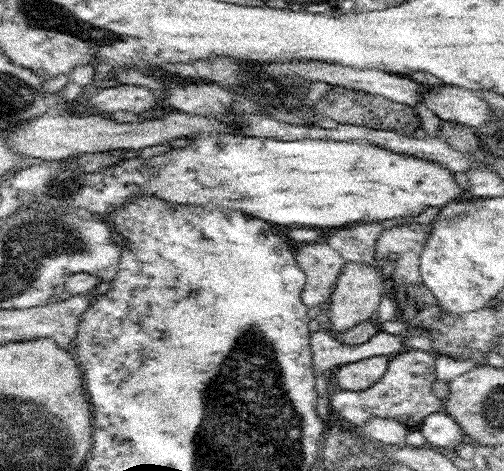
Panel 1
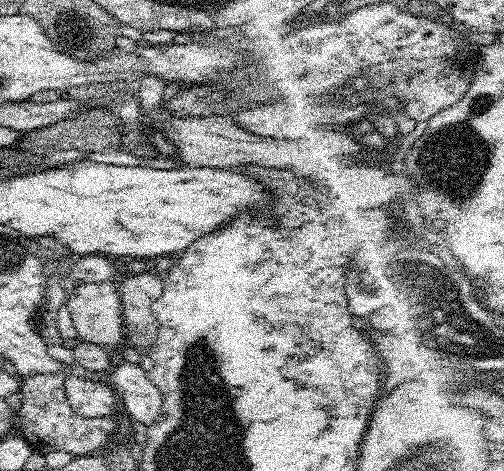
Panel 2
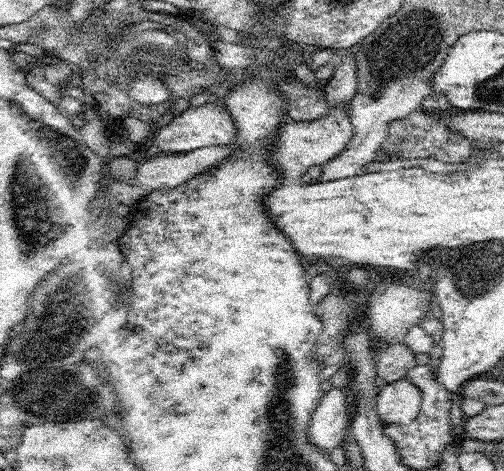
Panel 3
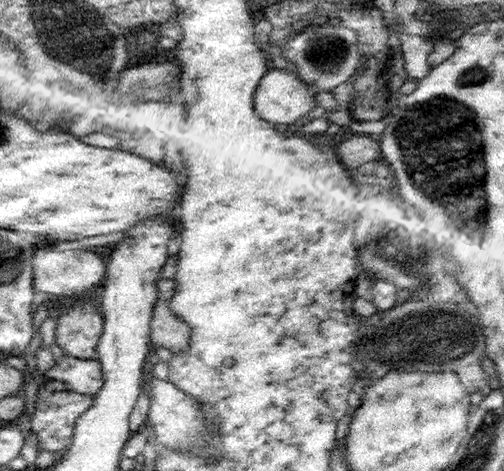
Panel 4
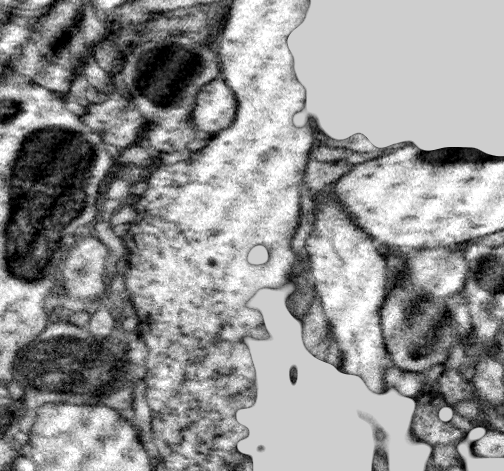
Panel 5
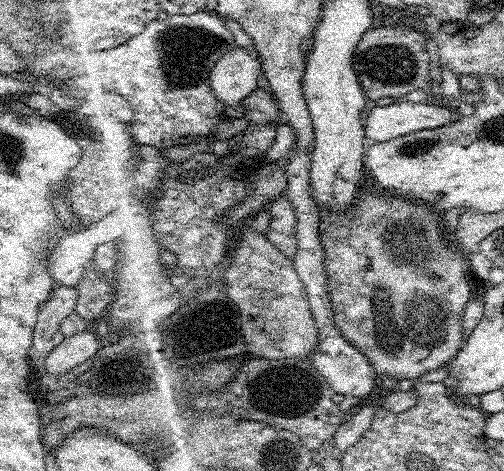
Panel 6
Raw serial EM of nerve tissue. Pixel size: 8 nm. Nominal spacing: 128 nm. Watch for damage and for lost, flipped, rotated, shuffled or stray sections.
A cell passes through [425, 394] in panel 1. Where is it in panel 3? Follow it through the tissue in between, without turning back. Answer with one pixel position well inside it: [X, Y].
[420, 445]

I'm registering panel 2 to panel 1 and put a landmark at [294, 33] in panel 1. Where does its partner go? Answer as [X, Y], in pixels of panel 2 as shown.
[164, 63]

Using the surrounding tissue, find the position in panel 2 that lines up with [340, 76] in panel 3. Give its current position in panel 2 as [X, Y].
[147, 62]

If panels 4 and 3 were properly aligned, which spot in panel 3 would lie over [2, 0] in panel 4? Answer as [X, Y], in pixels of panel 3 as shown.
[472, 9]

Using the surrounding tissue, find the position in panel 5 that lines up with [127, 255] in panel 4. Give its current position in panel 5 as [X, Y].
[359, 271]

